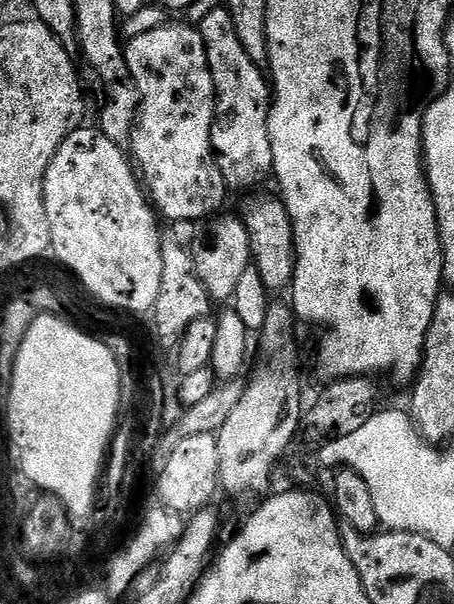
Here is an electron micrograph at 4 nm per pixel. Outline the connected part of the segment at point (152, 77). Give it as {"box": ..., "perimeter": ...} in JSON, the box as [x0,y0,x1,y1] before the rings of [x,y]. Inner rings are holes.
{"box":[124,23,228,224],"perimeter":[[[172,23],[129,40],[124,50],[129,71],[138,86],[138,116],[130,134],[129,150],[144,180],[148,198],[157,214],[163,220],[168,219],[171,224],[178,221],[209,220],[223,210],[222,202],[228,196],[228,188],[216,165],[212,149],[218,93],[214,89],[214,78],[208,65],[203,37],[193,26],[182,27]]]}

